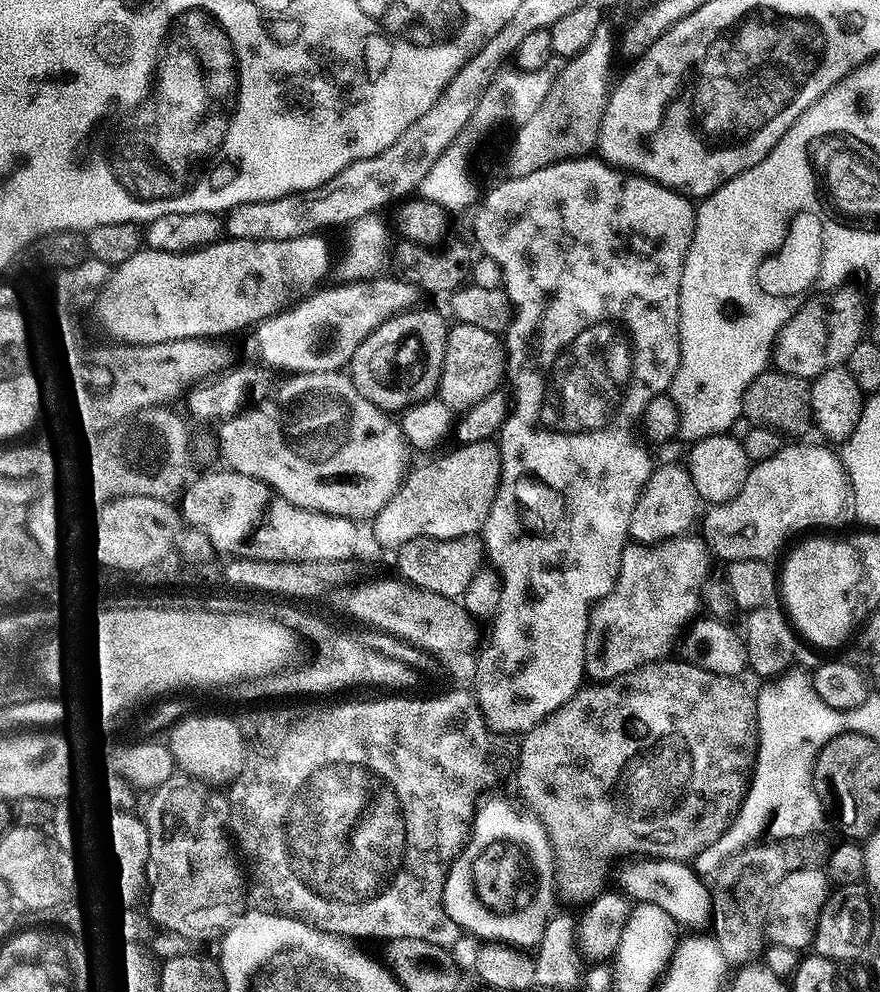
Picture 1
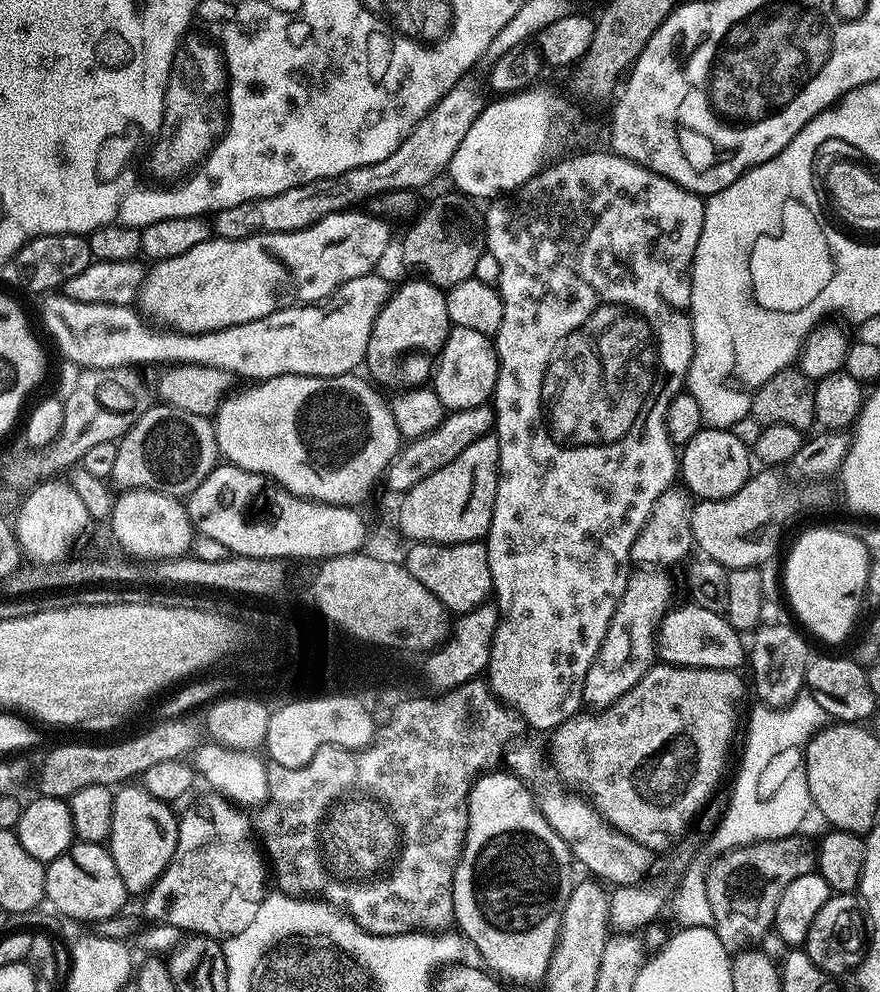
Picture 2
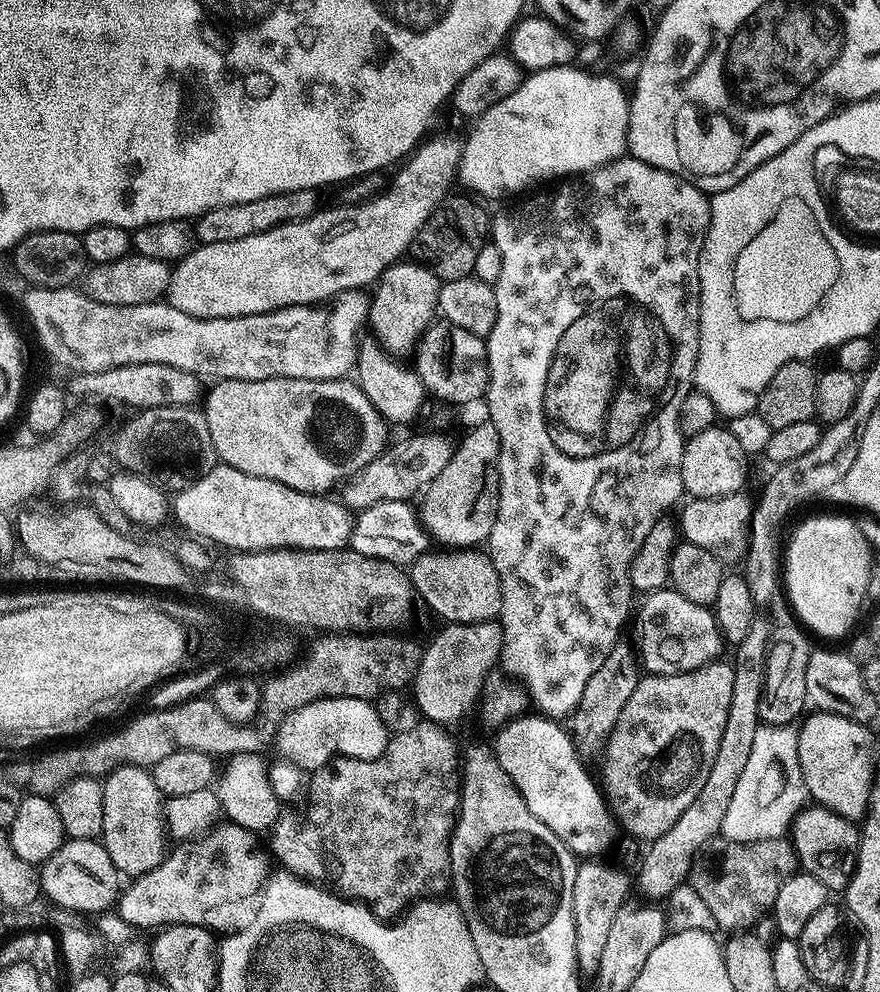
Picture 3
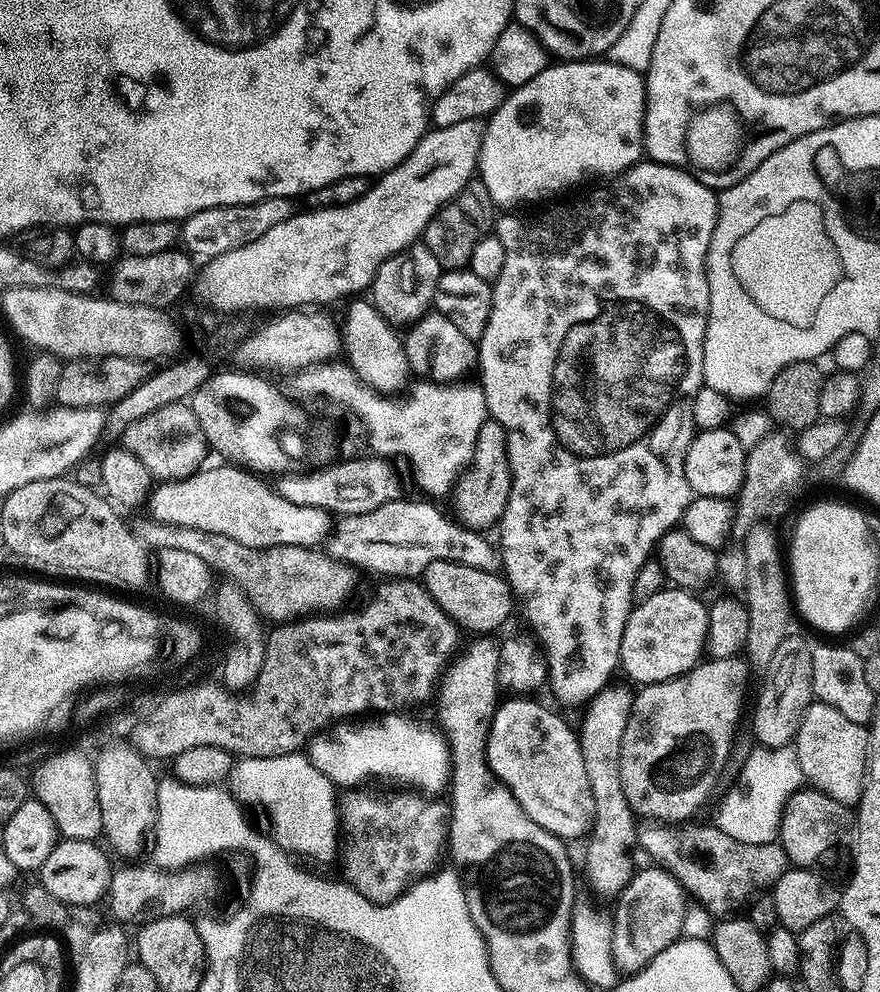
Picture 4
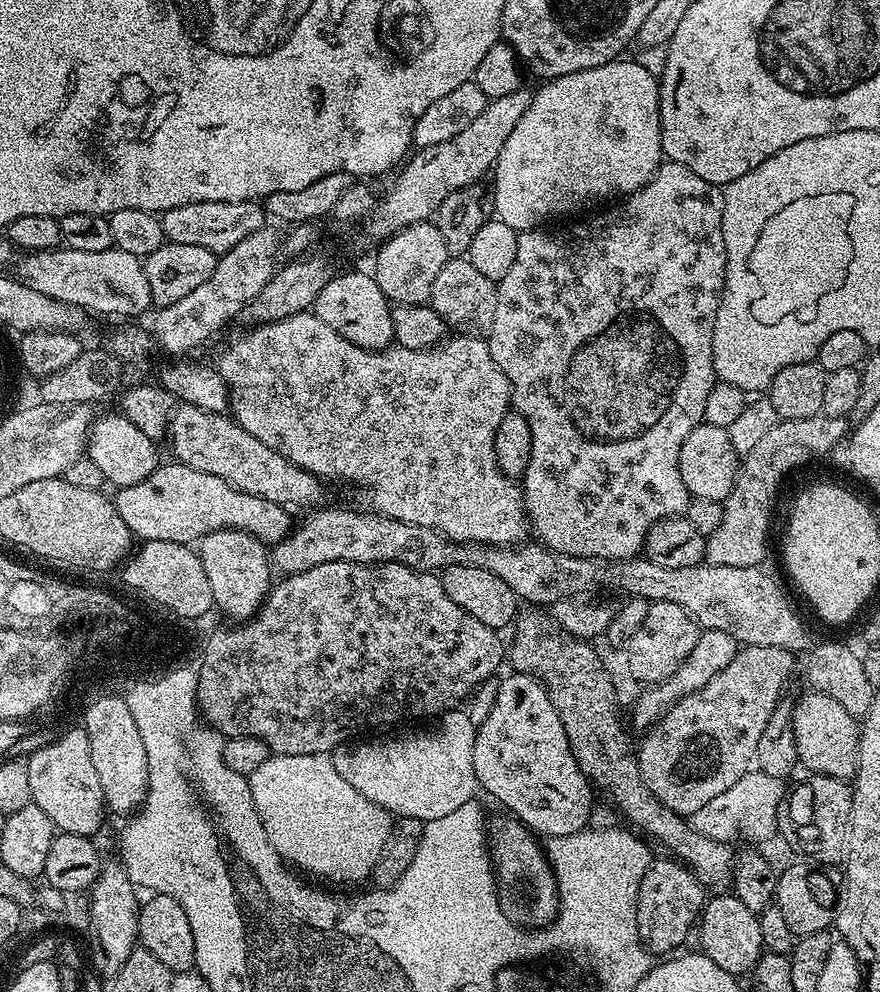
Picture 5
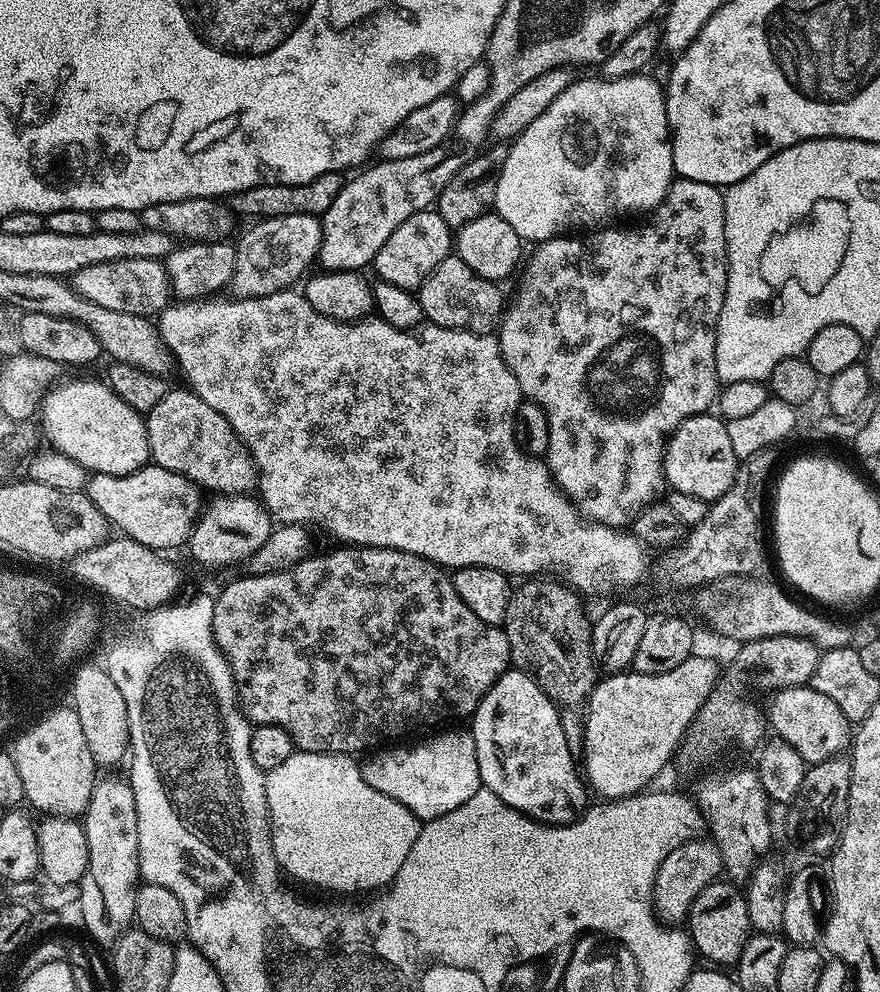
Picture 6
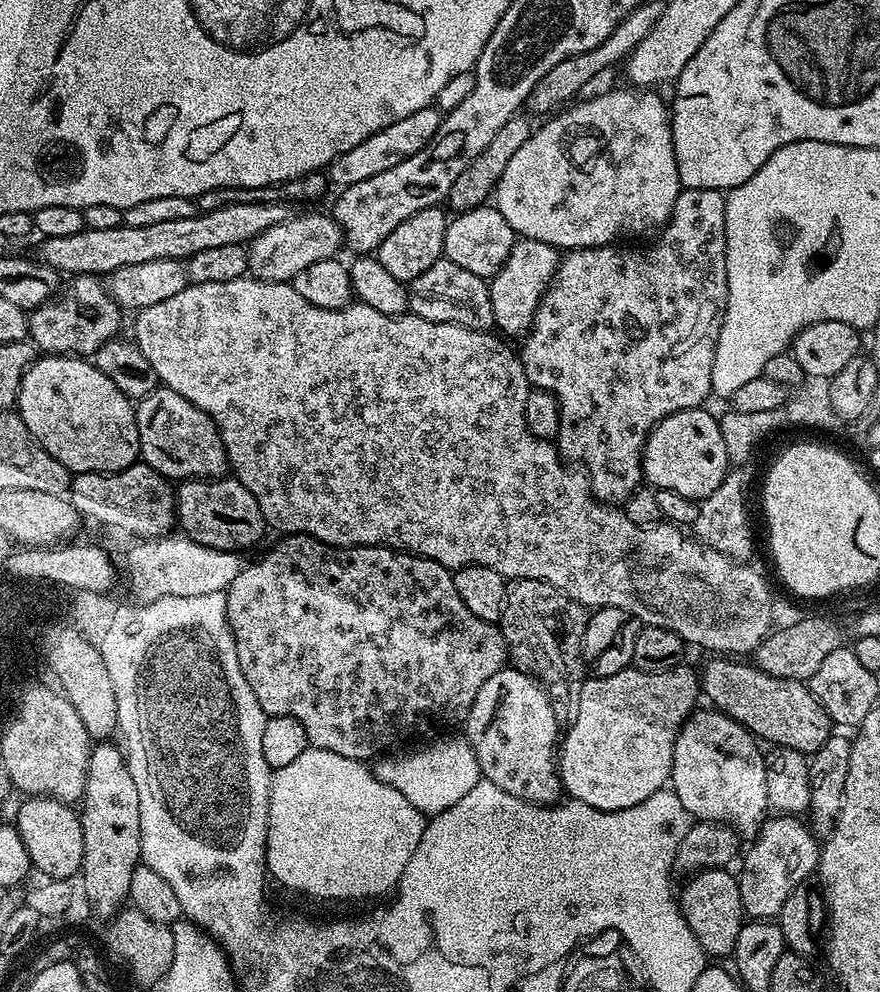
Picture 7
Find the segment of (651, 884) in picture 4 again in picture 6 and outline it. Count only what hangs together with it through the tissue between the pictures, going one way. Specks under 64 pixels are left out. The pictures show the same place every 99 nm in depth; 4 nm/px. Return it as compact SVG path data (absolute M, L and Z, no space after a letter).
M711 839L691 840L670 850L670 854L666 854L666 858L662 858L662 866L658 866L658 874L654 878L654 886L652 887L652 906L657 917L668 926L683 925L687 921L688 911L694 906L694 898L698 898L698 894L702 894L706 885L713 883L723 871L722 854Z

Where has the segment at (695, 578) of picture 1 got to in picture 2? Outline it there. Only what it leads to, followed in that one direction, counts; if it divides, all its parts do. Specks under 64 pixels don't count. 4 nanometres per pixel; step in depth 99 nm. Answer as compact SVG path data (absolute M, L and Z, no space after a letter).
M636 570L629 575L626 590L612 615L604 645L586 674L583 703L592 707L589 709L605 710L611 707L657 663L656 628L670 607L668 580L664 576L667 575L650 570Z

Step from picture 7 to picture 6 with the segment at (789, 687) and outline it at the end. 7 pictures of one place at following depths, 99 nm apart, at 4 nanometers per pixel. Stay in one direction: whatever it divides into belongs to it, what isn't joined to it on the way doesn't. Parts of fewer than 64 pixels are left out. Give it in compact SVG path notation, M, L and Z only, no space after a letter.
M811 686L799 688L781 688L771 697L772 705L766 708L766 720L779 739L790 742L794 750L803 758L805 765L826 762L830 758L841 755L849 747L854 735L854 728L838 710L838 705L826 694L818 694Z

